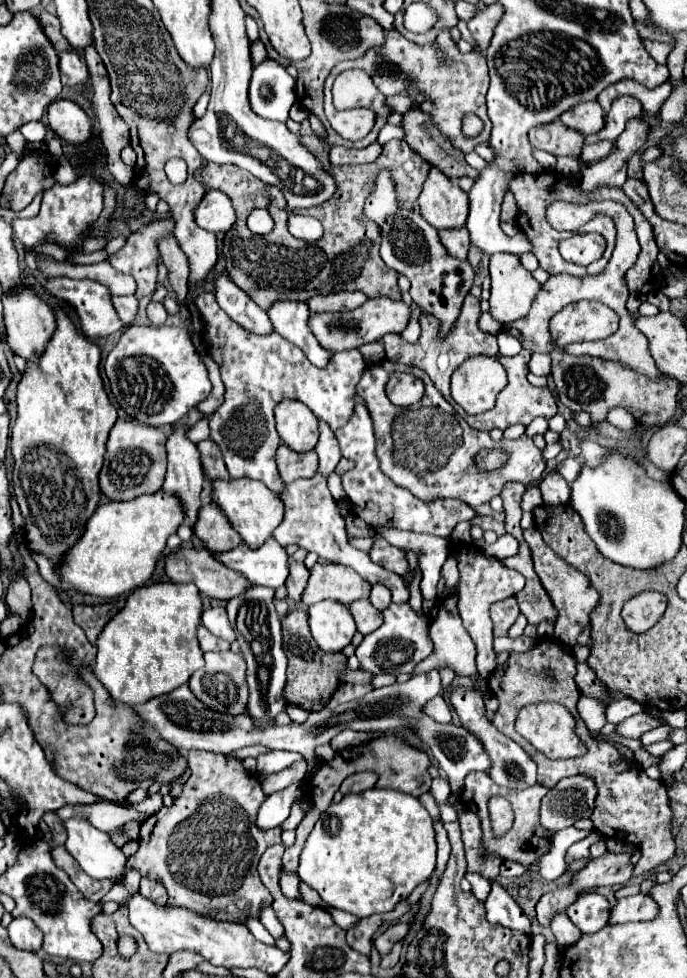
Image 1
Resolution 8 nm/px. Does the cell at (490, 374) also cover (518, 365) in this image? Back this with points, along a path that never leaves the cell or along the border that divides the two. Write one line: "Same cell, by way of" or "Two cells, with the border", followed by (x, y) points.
Two cells, with the border (454, 404), (458, 404), (468, 415), (479, 415), (480, 413), (492, 410), (496, 406), (497, 396), (507, 385), (507, 373), (495, 357)

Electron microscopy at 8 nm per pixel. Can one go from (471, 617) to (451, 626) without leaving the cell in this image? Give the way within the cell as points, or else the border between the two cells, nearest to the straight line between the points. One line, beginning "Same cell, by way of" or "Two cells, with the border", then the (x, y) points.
Two cells, with the border (455, 595), (462, 623), (472, 638), (473, 644), (476, 646), (476, 663), (479, 676)

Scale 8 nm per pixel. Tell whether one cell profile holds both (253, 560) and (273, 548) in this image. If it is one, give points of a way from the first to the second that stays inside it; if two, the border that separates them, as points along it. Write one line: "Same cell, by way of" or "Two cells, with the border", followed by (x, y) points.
Same cell, by way of (263, 557)

